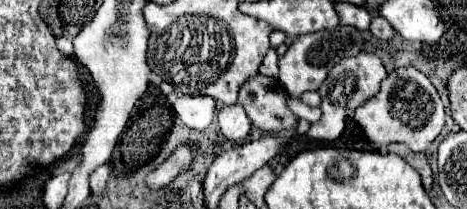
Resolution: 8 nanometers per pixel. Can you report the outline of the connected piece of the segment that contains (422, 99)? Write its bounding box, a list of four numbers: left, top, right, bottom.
[355,67,445,151]

